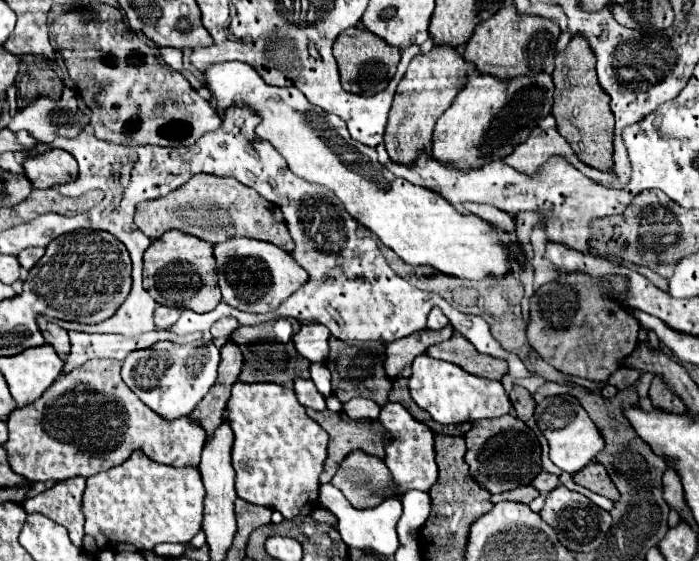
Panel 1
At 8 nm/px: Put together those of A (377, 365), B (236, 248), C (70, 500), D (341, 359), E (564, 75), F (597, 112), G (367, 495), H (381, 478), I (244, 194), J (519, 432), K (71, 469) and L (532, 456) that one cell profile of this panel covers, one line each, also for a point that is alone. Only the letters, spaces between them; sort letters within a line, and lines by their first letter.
A D
B
C
E F
G H
I
J L
K

